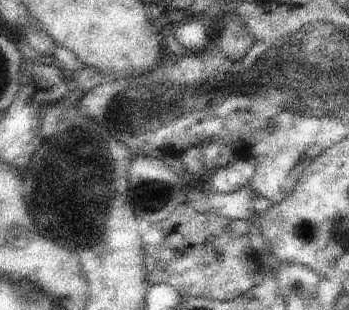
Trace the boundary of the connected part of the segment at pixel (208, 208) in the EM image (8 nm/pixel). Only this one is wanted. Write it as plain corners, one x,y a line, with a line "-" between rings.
250,184
230,193
203,192
199,188
189,188
186,198
191,202
191,206
201,214
213,212
229,220
256,219
259,214
253,209
253,201
260,197

